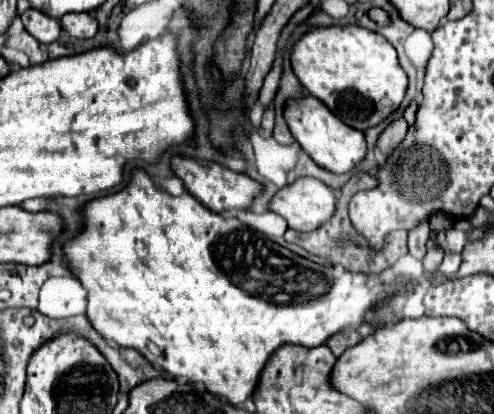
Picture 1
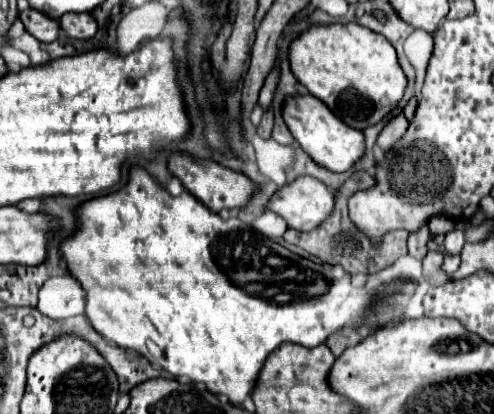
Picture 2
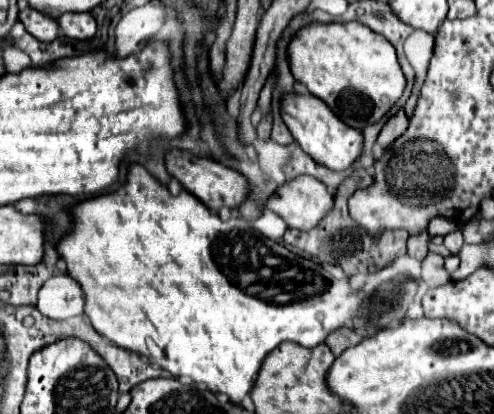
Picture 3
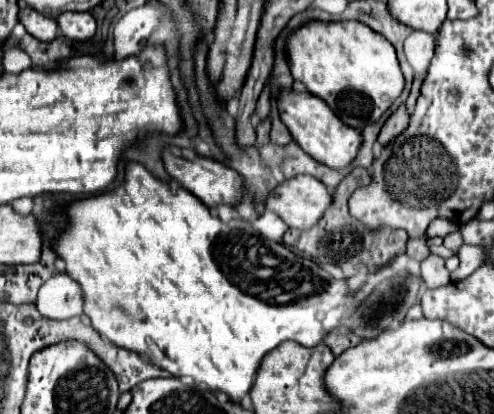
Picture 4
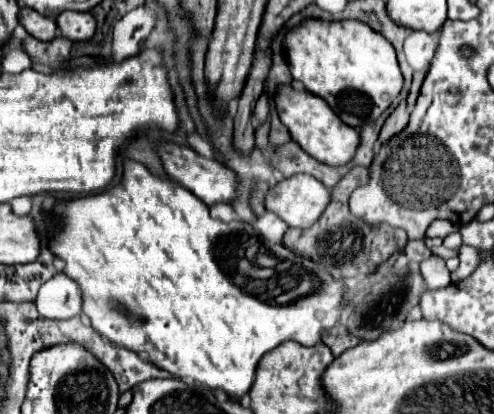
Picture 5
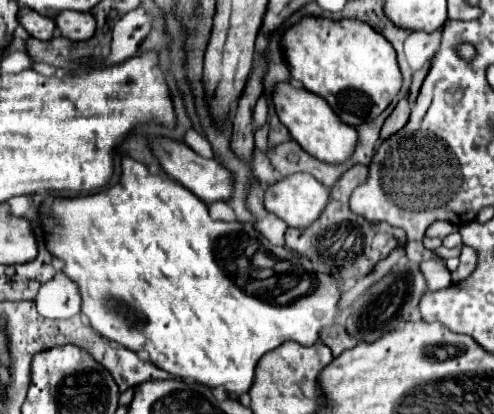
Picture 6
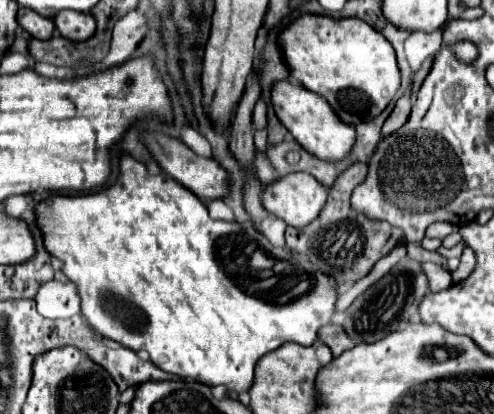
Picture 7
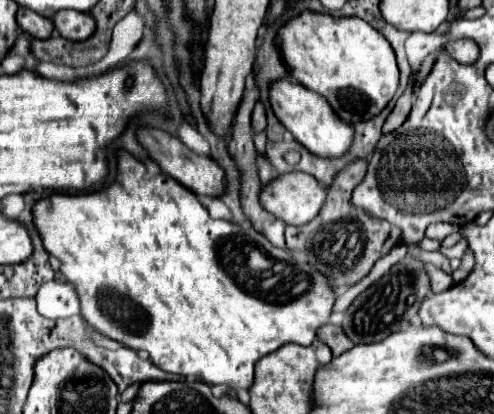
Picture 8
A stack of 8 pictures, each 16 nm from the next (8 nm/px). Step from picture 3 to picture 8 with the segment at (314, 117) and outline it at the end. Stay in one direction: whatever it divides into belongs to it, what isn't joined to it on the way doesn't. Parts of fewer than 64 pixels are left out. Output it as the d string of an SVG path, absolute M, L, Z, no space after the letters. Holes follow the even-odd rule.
M288 78L278 80L270 86L270 104L274 108L276 118L292 132L292 136L312 154L320 158L342 158L354 140L354 128L350 124L344 124L330 108L330 104L320 98L320 94L314 94L312 90L292 84Z

